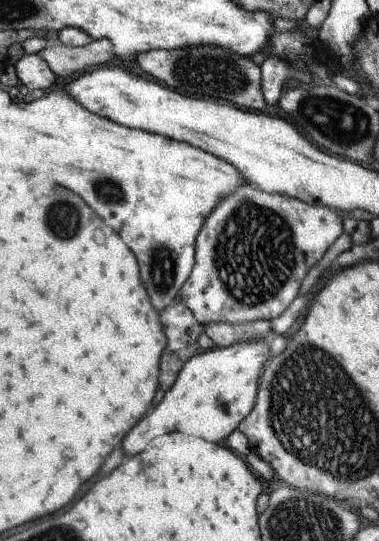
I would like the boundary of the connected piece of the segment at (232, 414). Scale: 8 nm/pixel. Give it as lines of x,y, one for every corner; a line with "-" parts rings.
265,341
234,343
226,348
213,347
192,355
179,370
170,390
122,440
122,452
134,456
160,434
178,432
202,440
223,444
238,423
251,412
255,403
260,370
266,364
268,345

